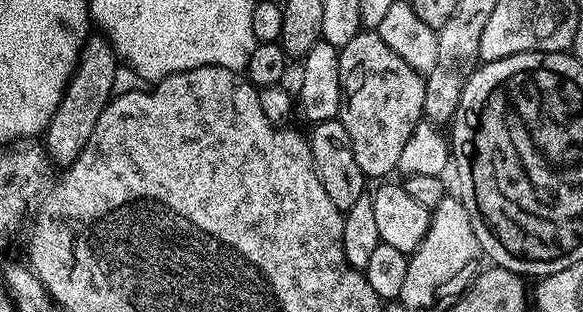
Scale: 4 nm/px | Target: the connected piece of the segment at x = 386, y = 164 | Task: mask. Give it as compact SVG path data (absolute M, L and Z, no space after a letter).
M372 29L361 30L346 46L339 48L340 64L338 65L338 81L340 82L340 114L338 116L346 133L350 137L350 145L354 149L354 161L358 161L358 169L369 180L383 180L396 171L398 153L402 153L402 145L406 145L406 137L414 133L414 129L424 119L424 80L425 78L406 65L402 57L391 51L379 34Z

